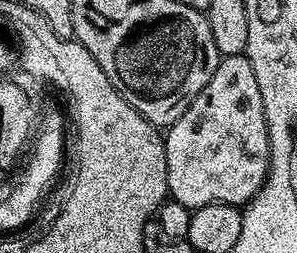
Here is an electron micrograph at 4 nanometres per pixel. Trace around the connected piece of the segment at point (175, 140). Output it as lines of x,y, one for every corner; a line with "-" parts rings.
244,53
222,57
211,80
191,100
187,112
164,131
165,155
167,156
167,184
169,198
195,211
203,205
223,204
244,207
261,190
269,175
269,133
263,112
263,96
259,96
259,83
251,68
251,60

